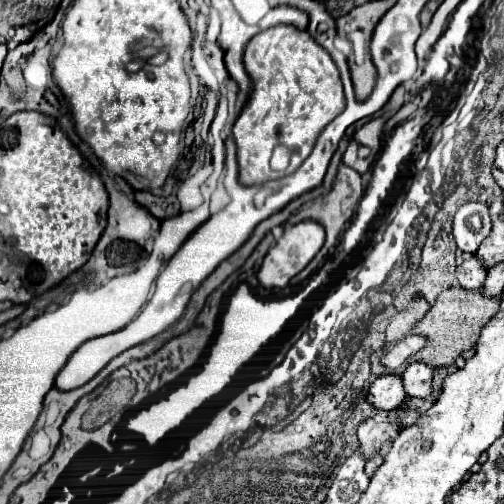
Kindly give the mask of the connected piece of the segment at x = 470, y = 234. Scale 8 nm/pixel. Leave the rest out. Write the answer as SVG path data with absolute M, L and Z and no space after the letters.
M468 202L454 214L452 234L462 252L474 254L474 250L490 234L490 230L492 224L488 206L482 202Z

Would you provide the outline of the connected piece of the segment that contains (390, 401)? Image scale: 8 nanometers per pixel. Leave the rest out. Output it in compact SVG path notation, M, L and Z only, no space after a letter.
M380 376L368 390L370 394L370 404L376 410L392 410L396 408L404 398L404 386L402 386L402 378L400 376Z

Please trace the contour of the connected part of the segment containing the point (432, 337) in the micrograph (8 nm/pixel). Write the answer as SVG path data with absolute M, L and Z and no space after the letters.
M452 286L452 288L444 290L436 298L434 306L426 312L426 316L412 328L412 334L420 334L426 338L426 346L420 352L416 352L410 358L410 362L418 360L432 368L454 364L454 360L464 350L470 350L476 346L480 330L492 318L492 314L496 314L498 306L500 306L498 298L484 298L480 294L480 290L464 290L460 286Z

